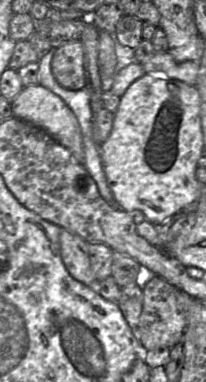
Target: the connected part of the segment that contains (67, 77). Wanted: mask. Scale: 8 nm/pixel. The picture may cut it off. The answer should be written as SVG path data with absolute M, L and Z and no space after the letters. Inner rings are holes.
M70 41L56 48L51 70L58 84L67 90L81 90L86 86L84 47L81 41Z

